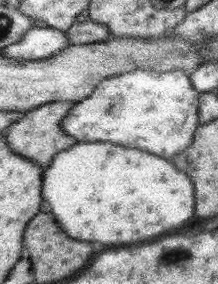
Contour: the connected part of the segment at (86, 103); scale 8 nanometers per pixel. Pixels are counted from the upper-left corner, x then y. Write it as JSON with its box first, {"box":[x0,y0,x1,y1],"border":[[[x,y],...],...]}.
{"box":[60,69,199,159],"border":[[[136,69],[132,72],[123,72],[122,74],[116,74],[110,78],[102,79],[95,87],[94,90],[80,102],[74,103],[68,112],[62,117],[60,122],[60,128],[64,131],[64,134],[71,136],[76,142],[107,142],[123,147],[140,149],[156,156],[162,156],[164,159],[169,159],[171,156],[178,154],[182,149],[185,149],[192,140],[194,129],[198,127],[197,117],[197,102],[199,92],[192,88],[188,75],[181,70],[173,70],[172,72],[158,72],[154,70],[142,70]]]}

